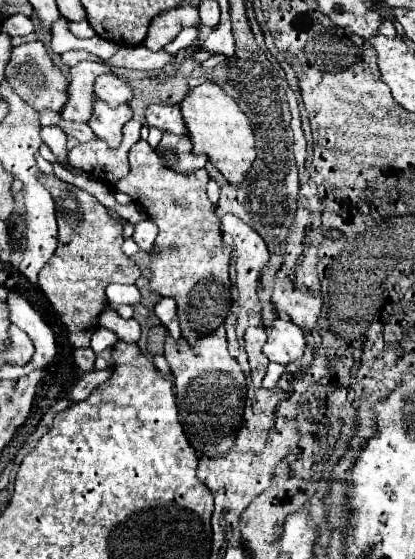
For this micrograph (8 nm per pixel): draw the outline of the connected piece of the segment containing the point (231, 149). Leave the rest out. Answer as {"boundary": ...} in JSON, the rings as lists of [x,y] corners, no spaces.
{"boundary":[[[205,82],[189,90],[189,94],[179,102],[179,108],[185,118],[193,152],[205,154],[229,184],[241,184],[251,162],[255,160],[255,140],[251,124],[247,116],[239,110],[237,102],[227,96],[217,84]]]}

